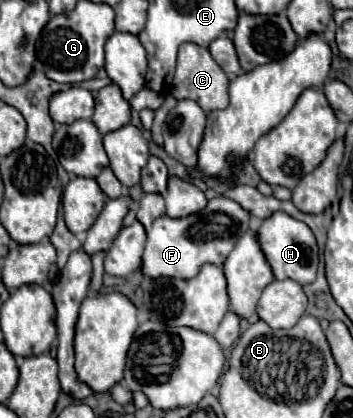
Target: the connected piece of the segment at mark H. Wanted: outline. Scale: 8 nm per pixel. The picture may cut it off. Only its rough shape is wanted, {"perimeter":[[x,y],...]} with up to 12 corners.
{"perimeter":[[287,213],[259,225],[275,279],[311,283],[319,251],[311,229]]}

